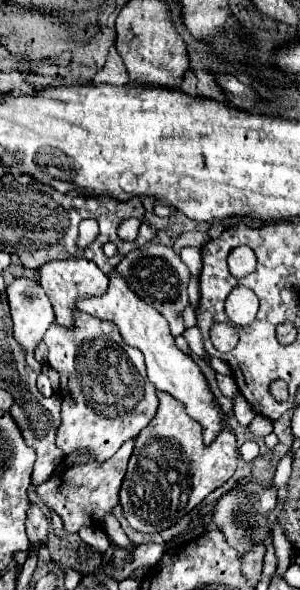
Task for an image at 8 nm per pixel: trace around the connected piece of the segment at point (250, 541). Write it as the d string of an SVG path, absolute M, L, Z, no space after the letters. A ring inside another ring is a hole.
M248 480L238 482L232 490L222 494L214 502L214 510L210 512L212 524L224 534L226 542L238 550L238 556L244 558L256 544L264 544L270 536L270 522L268 516L276 508L276 492L272 486L262 486L260 482Z

